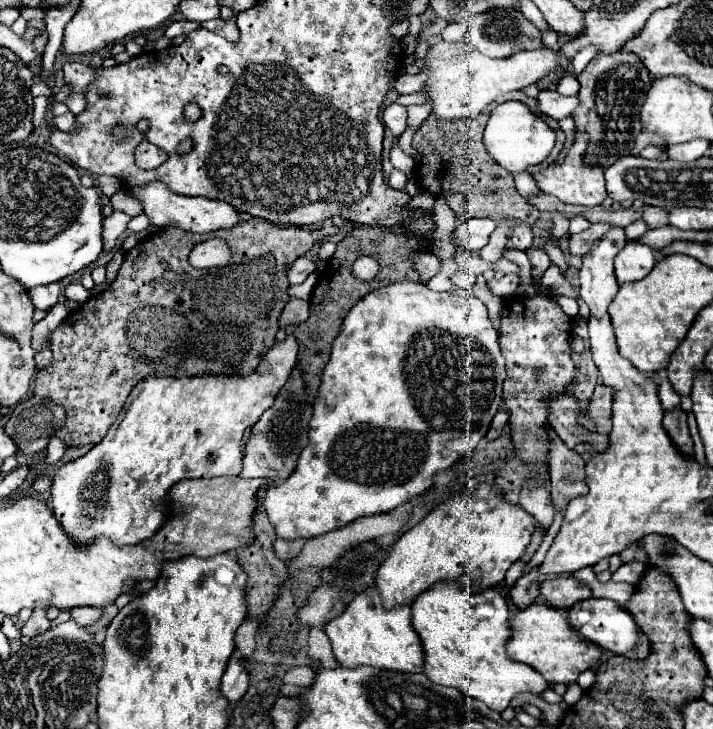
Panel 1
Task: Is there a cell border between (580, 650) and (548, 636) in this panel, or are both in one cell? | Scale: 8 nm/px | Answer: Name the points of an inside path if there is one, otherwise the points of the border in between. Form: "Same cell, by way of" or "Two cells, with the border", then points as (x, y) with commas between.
Same cell, by way of (555, 644)

